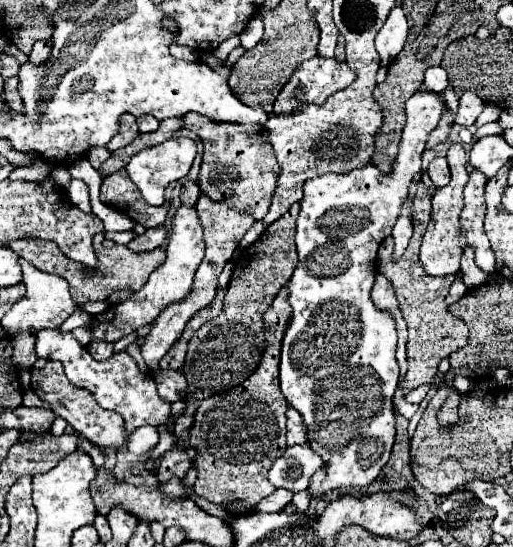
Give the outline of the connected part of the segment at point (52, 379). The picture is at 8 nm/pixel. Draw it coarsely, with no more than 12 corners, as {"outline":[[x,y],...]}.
{"outline":[[59,361],[31,369],[33,391],[79,435],[121,449],[123,417],[77,389]]}

